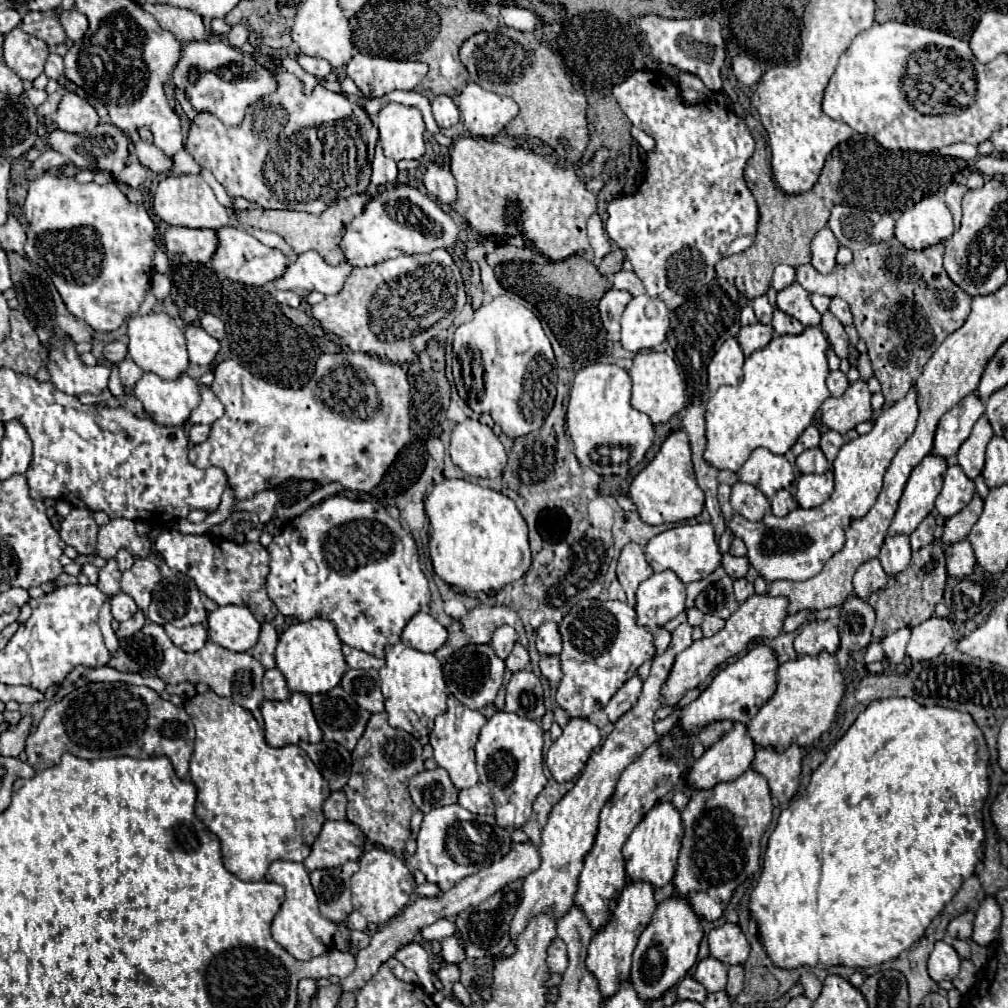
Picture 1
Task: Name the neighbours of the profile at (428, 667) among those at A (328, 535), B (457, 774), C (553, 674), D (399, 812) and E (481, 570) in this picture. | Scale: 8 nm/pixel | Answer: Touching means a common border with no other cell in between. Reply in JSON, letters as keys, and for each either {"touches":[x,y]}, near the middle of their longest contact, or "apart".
{"A":{"touches":[390,647]},"B":{"touches":[439,714]},"C":"apart","D":{"touches":[399,728]},"E":"apart"}

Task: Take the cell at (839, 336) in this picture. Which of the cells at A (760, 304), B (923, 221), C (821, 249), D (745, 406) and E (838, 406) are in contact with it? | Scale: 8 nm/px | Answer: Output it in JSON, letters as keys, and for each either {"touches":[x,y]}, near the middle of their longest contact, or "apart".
{"A":"apart","B":"apart","C":"apart","D":{"touches":[825,335]},"E":"apart"}

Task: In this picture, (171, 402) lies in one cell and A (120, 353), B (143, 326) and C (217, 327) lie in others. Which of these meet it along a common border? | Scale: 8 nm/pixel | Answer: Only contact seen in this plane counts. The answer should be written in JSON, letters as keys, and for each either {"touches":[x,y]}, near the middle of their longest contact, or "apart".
{"A":"apart","B":{"touches":[163,378]},"C":"apart"}

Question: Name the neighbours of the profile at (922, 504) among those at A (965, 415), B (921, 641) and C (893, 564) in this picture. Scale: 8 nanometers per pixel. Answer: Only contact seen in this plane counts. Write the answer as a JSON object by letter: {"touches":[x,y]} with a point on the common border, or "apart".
{"A":{"touches":[941,455]},"B":"apart","C":{"touches":[899,533]}}

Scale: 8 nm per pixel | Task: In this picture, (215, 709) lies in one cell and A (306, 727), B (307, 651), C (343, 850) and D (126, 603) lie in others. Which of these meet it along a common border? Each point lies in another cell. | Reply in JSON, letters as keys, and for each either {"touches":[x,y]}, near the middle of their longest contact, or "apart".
{"A":{"touches":[275,746]},"B":"apart","C":{"touches":[314,840]},"D":"apart"}

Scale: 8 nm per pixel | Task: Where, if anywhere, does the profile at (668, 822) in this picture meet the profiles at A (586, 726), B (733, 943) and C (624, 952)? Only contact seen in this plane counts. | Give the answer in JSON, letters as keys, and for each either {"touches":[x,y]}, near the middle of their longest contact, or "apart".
{"A":"apart","B":"apart","C":{"touches":[642,880]}}

